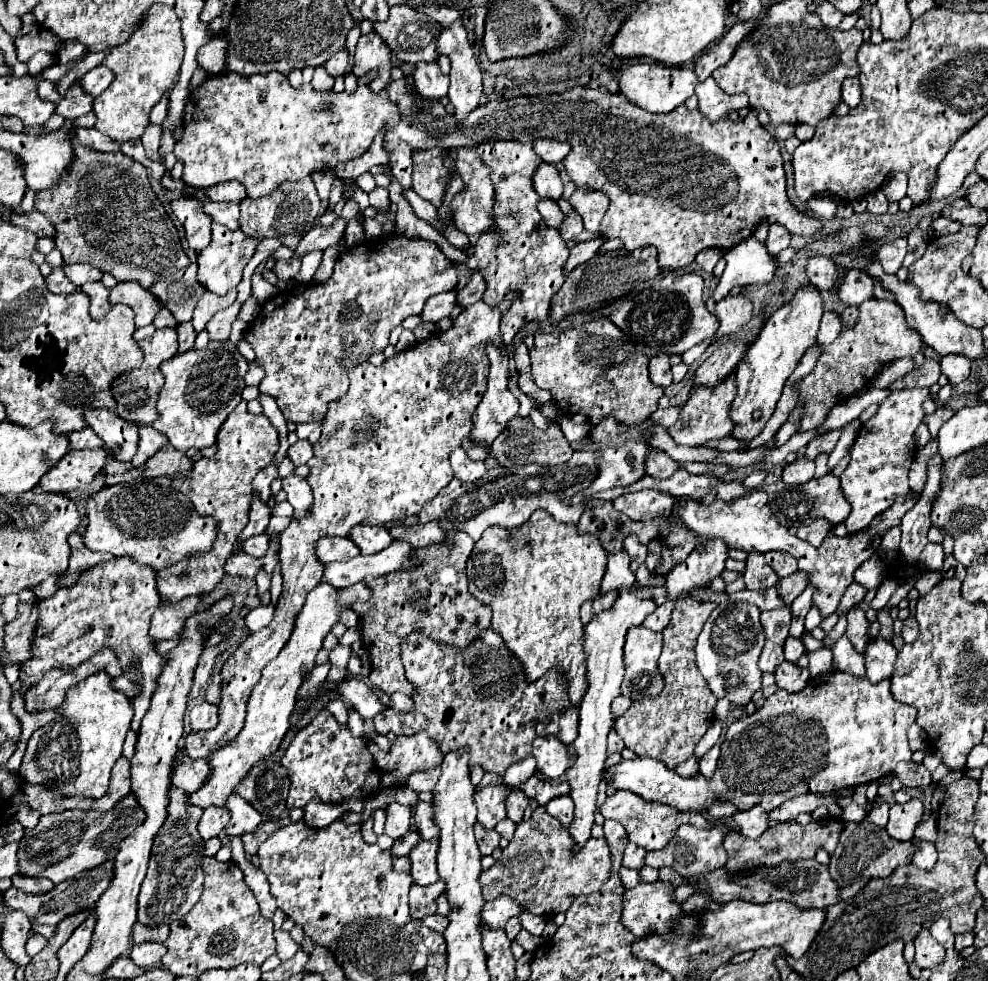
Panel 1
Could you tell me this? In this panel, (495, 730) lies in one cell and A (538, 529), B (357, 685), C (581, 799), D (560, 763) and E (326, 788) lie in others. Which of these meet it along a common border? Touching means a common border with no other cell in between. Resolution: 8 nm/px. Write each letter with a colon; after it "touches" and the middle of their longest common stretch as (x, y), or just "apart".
A: touches (537, 678)
B: touches (380, 713)
C: touches (577, 726)
D: touches (547, 735)
E: touches (428, 736)

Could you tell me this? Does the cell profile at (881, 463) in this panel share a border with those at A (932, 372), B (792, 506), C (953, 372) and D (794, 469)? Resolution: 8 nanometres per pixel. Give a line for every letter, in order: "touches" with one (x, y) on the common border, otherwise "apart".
A: touches (909, 388)
B: touches (844, 498)
C: apart
D: apart

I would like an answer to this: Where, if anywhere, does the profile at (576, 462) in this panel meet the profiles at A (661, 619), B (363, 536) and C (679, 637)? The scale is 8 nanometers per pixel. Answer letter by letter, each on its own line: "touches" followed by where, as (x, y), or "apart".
A: apart
B: apart
C: apart

